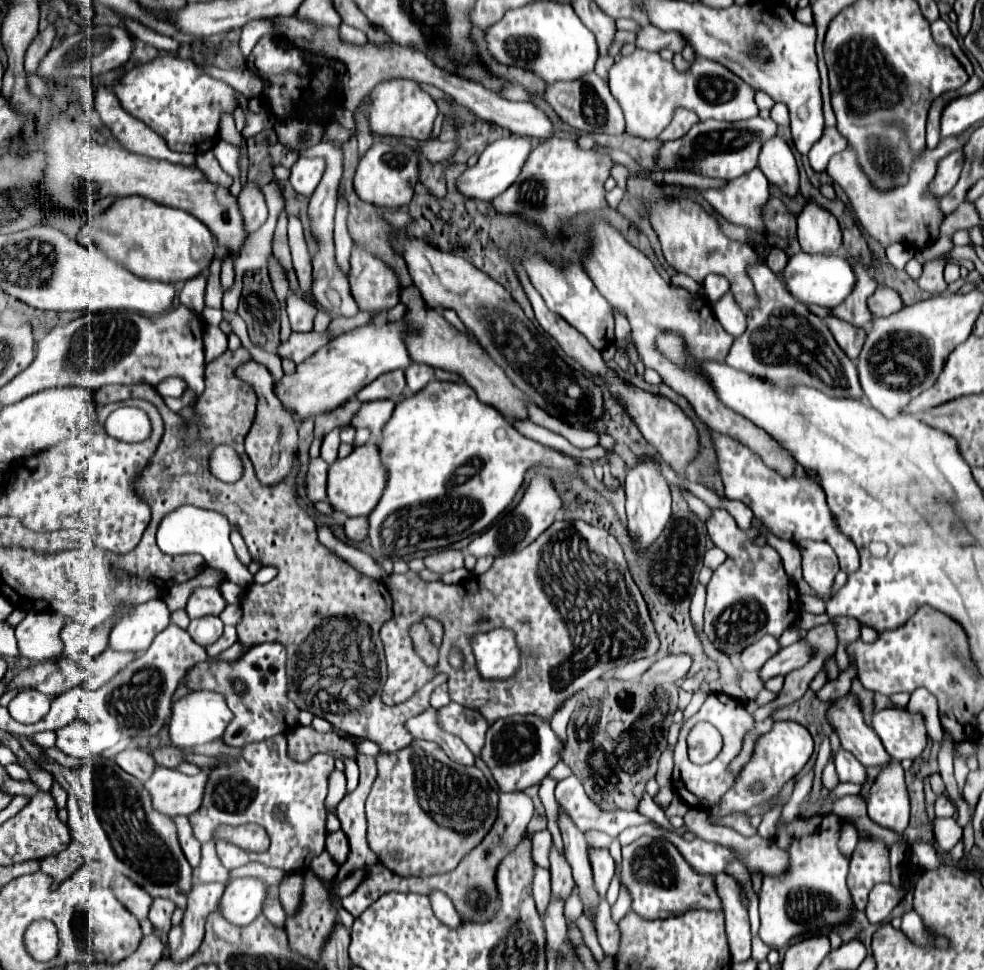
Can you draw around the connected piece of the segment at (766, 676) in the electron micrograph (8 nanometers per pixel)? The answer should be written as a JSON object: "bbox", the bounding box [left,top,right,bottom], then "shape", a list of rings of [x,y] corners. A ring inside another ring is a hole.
{"bbox":[760,642,812,682],"shape":[[[796,642],[792,646],[786,646],[786,648],[780,648],[778,654],[774,654],[774,658],[770,658],[766,662],[766,666],[762,666],[760,670],[760,680],[766,682],[774,676],[784,676],[800,666],[804,666],[812,656],[812,648],[806,644],[806,642]]]}

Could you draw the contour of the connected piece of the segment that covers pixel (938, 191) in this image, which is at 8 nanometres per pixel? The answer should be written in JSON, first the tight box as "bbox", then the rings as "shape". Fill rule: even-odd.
{"bbox":[930,150,962,200],"shape":[[[956,150],[956,152],[948,154],[946,158],[942,158],[938,162],[934,180],[930,182],[930,194],[934,194],[934,198],[938,198],[938,200],[942,196],[946,196],[956,186],[960,170],[962,170],[962,150]]]}

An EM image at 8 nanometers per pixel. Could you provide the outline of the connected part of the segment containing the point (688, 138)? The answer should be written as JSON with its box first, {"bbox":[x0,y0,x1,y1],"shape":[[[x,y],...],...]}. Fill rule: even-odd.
{"bbox":[658,116,778,180],"shape":[[[760,116],[742,122],[718,122],[718,120],[698,122],[690,128],[686,136],[680,138],[678,158],[674,158],[674,144],[666,142],[658,152],[658,162],[666,168],[678,164],[684,168],[692,168],[692,172],[702,176],[734,180],[756,166],[758,150],[762,148],[762,142],[766,142],[766,138],[772,138],[776,130],[778,126],[772,118],[760,118]]]}

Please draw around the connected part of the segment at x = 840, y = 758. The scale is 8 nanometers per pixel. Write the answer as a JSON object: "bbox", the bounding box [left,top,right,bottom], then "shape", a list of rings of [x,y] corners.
{"bbox":[836,748,868,784],"shape":[[[840,748],[840,752],[836,754],[836,772],[840,776],[840,782],[854,782],[854,784],[864,784],[868,774],[866,774],[866,768],[846,750]]]}

